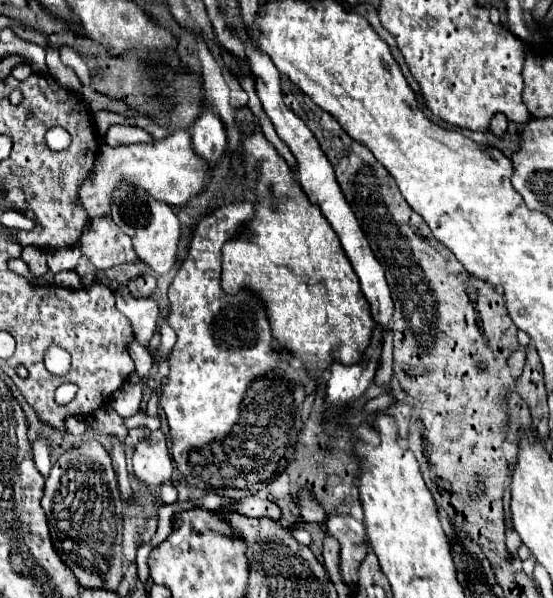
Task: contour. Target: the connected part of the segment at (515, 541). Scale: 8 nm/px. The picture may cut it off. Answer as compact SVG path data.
M512 523L506 527L506 545L508 545L508 551L512 555L516 555L518 553L518 547L522 545L522 541L517 532L514 531Z

